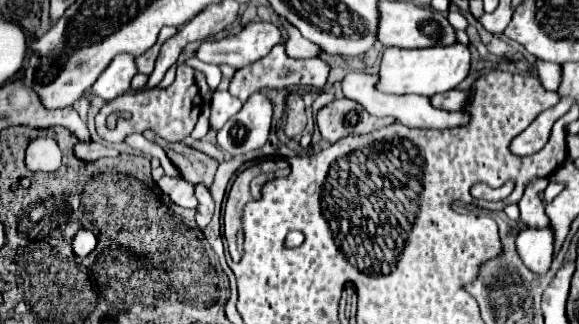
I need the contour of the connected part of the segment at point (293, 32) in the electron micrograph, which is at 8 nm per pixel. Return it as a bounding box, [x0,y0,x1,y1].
[286,28,322,58]

